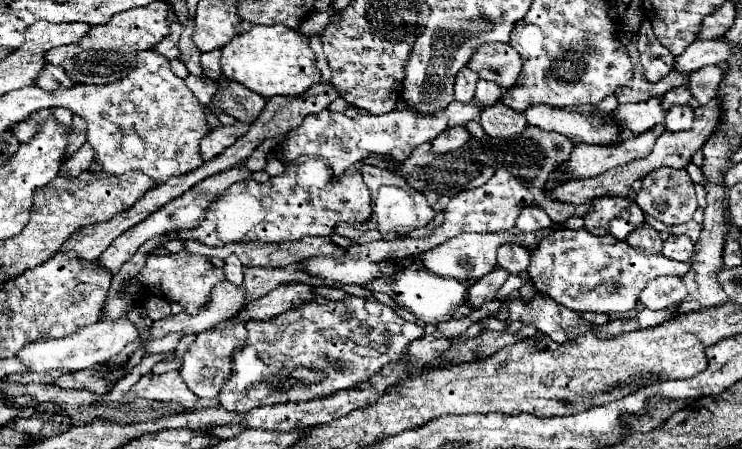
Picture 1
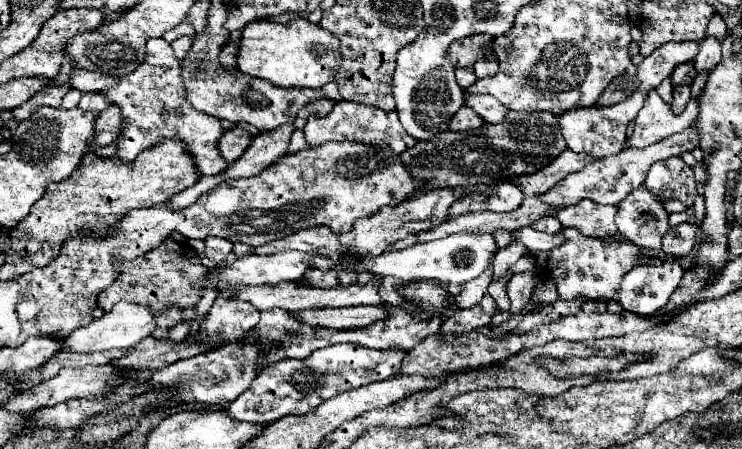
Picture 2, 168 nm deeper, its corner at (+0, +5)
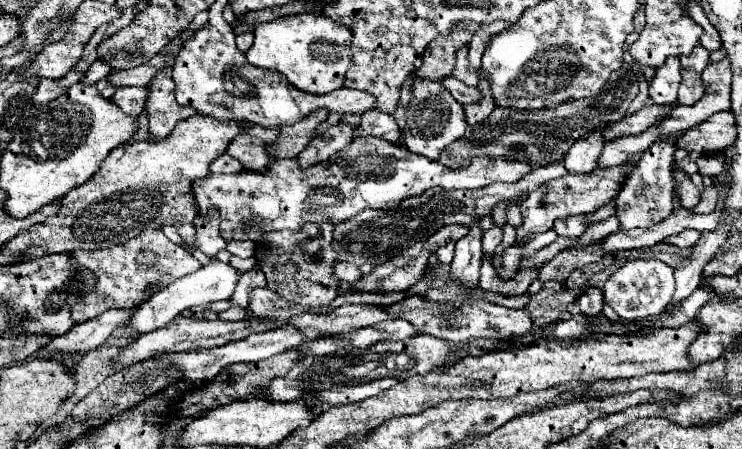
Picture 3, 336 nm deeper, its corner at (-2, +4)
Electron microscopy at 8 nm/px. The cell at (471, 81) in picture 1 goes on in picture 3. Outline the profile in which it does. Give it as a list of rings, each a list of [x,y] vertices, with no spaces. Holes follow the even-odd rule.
[[[468,46],[464,48],[458,48],[456,52],[456,66],[452,70],[452,76],[468,86],[476,86],[476,80],[478,80],[478,70],[474,70],[470,64],[468,64]]]

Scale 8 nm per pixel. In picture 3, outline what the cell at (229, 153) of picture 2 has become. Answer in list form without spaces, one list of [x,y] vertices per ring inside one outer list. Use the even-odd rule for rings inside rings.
[[[240,134],[238,138],[234,138],[232,144],[228,146],[228,154],[240,160],[246,170],[254,170],[254,172],[266,172],[274,160],[268,154],[266,142],[250,134]]]

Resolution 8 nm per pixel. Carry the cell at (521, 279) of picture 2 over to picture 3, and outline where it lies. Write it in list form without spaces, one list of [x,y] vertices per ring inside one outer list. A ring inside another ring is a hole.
[[[600,242],[592,244],[588,248],[568,248],[568,250],[562,250],[556,258],[552,258],[550,262],[546,262],[542,266],[538,280],[564,280],[572,270],[588,266],[590,258],[594,258],[594,254],[596,256],[604,254]]]

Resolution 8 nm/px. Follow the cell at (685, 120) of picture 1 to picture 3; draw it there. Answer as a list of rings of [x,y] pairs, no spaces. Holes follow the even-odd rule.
[[[682,68],[682,82],[680,82],[680,90],[678,90],[678,104],[692,106],[696,100],[700,100],[700,96],[704,96],[704,84],[702,84],[700,74],[690,70],[690,68]]]

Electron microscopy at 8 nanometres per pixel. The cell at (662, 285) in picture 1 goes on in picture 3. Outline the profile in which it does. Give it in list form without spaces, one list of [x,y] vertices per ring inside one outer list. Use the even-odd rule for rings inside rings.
[[[654,258],[626,262],[608,278],[604,286],[604,300],[620,316],[620,320],[630,320],[630,322],[662,314],[672,294],[674,294],[674,268]]]

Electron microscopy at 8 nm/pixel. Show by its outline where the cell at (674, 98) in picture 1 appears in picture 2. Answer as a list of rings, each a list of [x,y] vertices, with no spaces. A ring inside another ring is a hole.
[[[682,63],[674,69],[672,73],[672,87],[684,87],[684,85],[692,85],[694,79],[694,65],[692,63]]]

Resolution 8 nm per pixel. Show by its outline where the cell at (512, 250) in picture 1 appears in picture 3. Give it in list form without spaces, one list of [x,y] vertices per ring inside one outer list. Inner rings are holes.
[[[504,200],[504,202],[496,204],[496,208],[492,210],[492,218],[494,218],[496,226],[504,226],[506,224],[506,208],[510,204],[520,204],[520,200]]]

